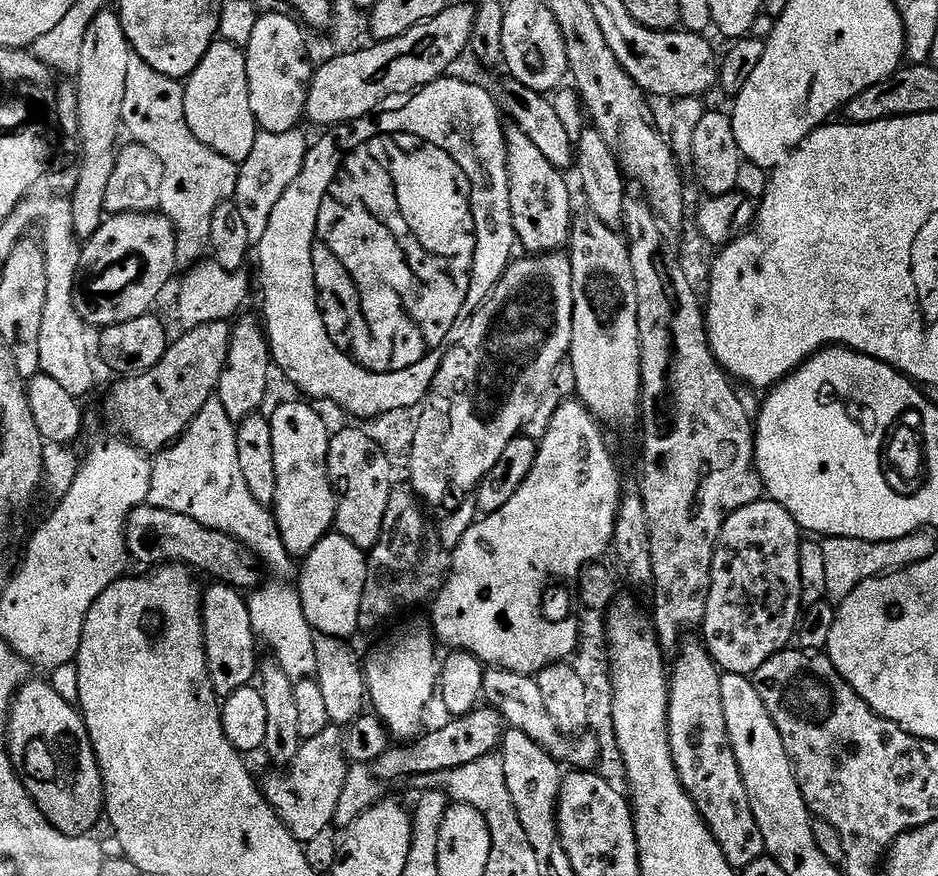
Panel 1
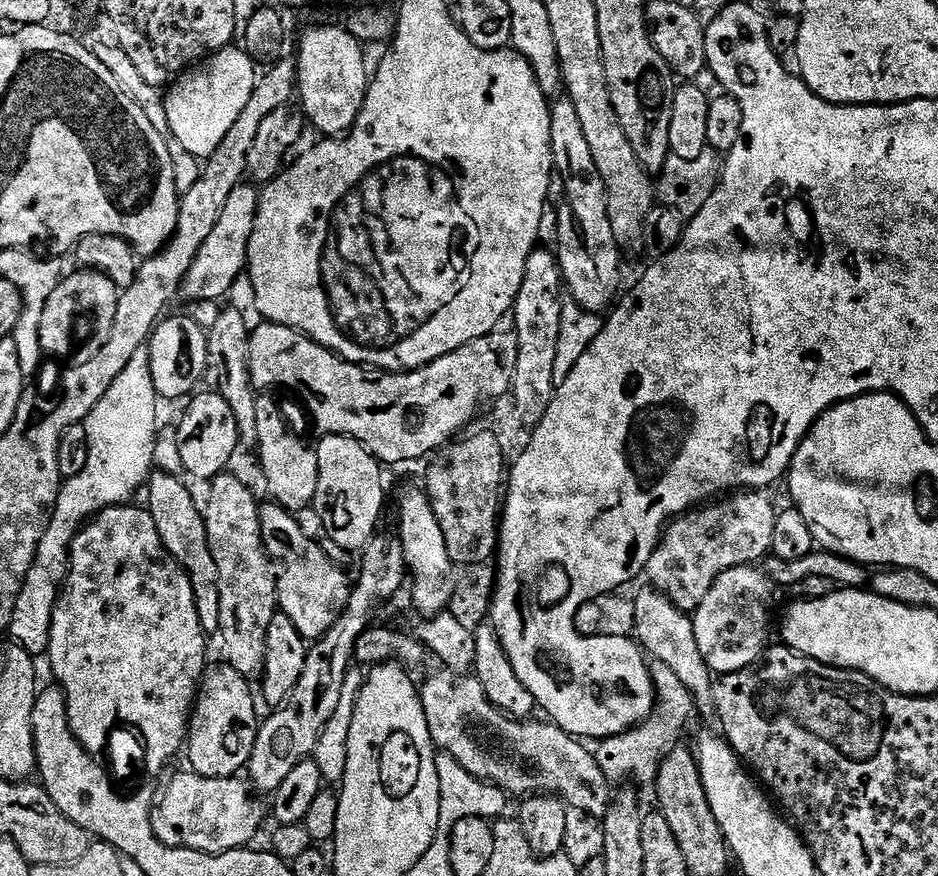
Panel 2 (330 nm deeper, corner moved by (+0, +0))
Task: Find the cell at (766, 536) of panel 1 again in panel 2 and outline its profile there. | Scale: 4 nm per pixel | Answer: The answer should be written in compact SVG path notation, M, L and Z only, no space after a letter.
M743 564L714 578L710 594L702 598L692 616L698 650L713 673L737 672L760 659L769 647L768 631L772 628L772 595L778 588L760 566Z

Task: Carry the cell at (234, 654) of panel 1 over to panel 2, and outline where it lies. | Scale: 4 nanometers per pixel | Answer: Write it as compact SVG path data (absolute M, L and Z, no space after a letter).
M153 471L146 482L146 507L154 518L154 524L167 552L179 562L184 573L190 578L198 610L198 622L204 627L205 633L216 634L220 631L218 566L214 566L214 556L210 553L203 511L199 503L196 504L193 494L179 480L173 473Z

